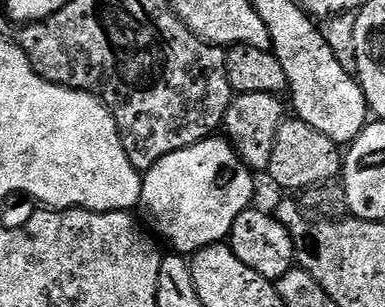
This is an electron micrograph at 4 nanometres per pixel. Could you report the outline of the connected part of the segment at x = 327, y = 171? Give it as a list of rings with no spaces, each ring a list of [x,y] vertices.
[[[297,117],[285,118],[283,125],[278,129],[276,140],[274,141],[274,153],[270,157],[270,165],[266,172],[267,178],[270,177],[280,187],[285,187],[285,192],[299,193],[307,189],[307,187],[319,187],[328,185],[333,182],[332,179],[341,174],[342,171],[342,147],[341,144],[334,142],[330,137],[320,133],[318,129],[314,129],[310,124],[306,124]]]

